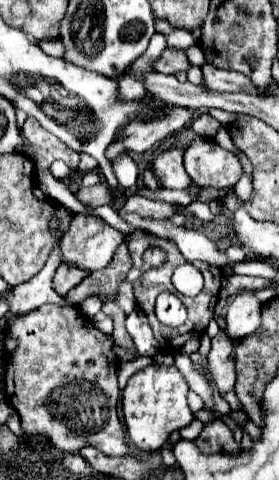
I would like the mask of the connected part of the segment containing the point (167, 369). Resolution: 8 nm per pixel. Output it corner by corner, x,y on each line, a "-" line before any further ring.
147,366
133,374
123,390
123,418
129,440
143,452
159,450
167,438
193,422
193,412
187,404
187,382
175,366

